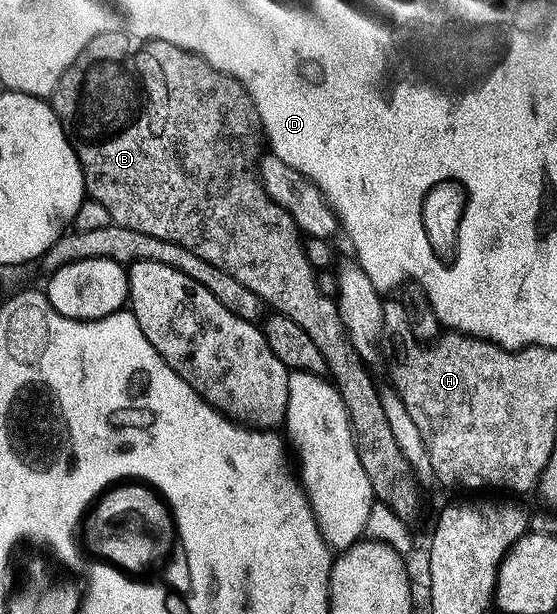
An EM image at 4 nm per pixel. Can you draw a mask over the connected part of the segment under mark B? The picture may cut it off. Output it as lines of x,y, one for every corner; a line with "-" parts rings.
108,31
107,33
99,33
94,37
85,46
83,53
79,53
77,60
66,69
59,85
53,91
51,106
63,125
65,136
69,138
69,143
77,154
81,172
85,175
86,196
99,201
99,205
103,205
103,209
107,209
110,220
116,226
135,229
139,233
147,233
151,237
159,237
163,241
171,241
180,247
186,247
188,251
195,253
195,257
199,257
203,261
215,265
215,269
223,269
223,273
235,277
235,281
239,281
239,285
247,285
247,289
251,289
251,293
258,295
266,308
273,307
269,309
272,309
276,314
291,317
295,321
295,325
301,326
307,332
307,337
311,337
311,341
315,341
319,353
323,353
325,358
328,378
346,403
350,424
353,427
354,443
357,446
363,470
367,473
368,480
371,481
374,500
389,506
401,519
412,520
412,515
416,513
417,506
421,503
421,495
417,492
419,484
411,465
400,452
394,434
391,433
391,425
388,424
381,404
379,384
377,385
376,381
369,376
368,369
370,368
362,362
358,344
351,338
334,296
323,294
317,284
318,272
313,269
311,261
308,260
305,252
305,239
301,230
297,228
297,222
293,220
291,213
287,213
287,209
283,209
279,205
275,205
275,201
271,201
271,197
263,189
260,175
257,174
257,164
260,163
263,154
263,128
261,114
257,111
253,98
249,96
248,89
235,77
215,69
206,59
199,58
195,53
191,53
179,45
168,43
162,39
135,41
134,36
126,35
124,31

